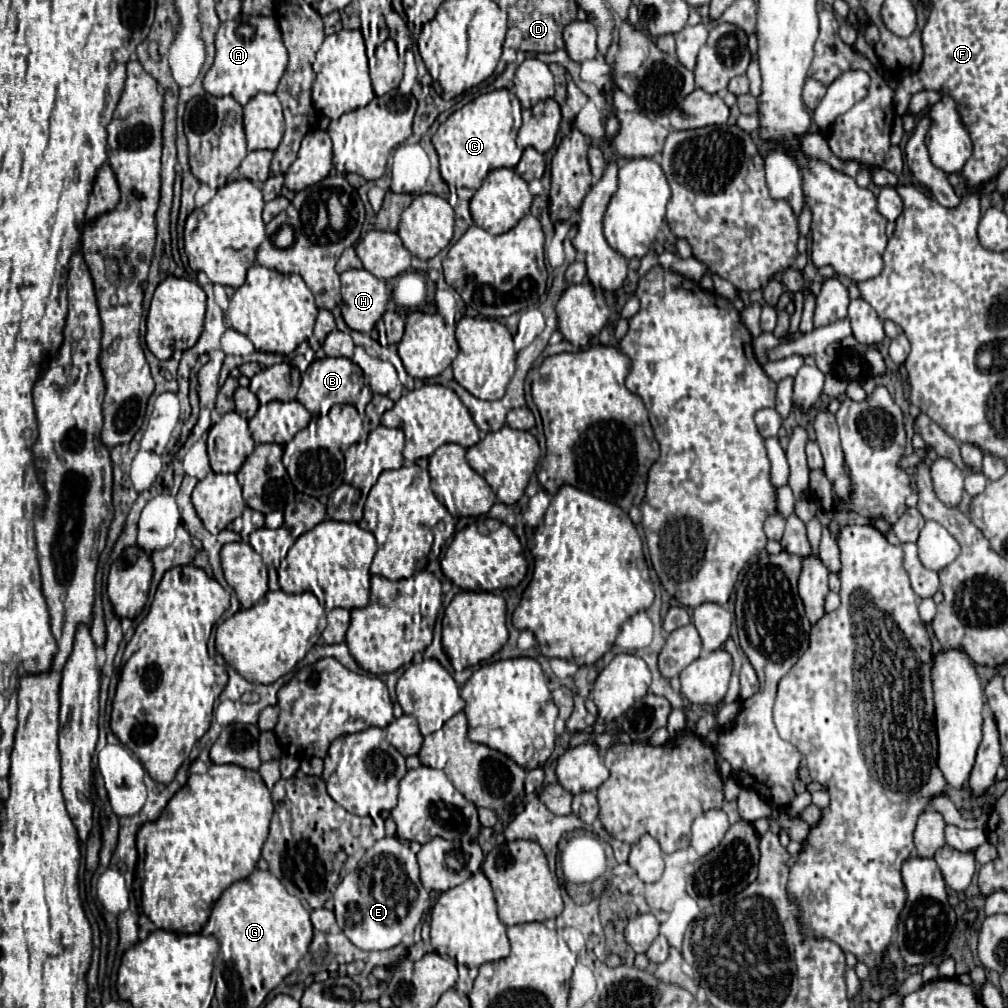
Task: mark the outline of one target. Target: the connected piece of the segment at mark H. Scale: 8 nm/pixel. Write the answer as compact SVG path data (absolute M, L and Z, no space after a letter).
M346 270L344 274L340 274L340 284L342 284L342 316L344 316L344 322L348 324L350 330L370 332L376 326L376 322L382 318L382 314L386 312L386 304L390 298L386 282L382 278L376 278L368 270Z

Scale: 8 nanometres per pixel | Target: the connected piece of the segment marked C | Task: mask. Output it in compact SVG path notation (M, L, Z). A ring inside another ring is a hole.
M494 90L480 94L450 118L440 124L432 136L432 144L440 156L440 174L448 186L454 188L480 188L488 172L496 168L514 168L522 156L516 146L516 134L522 125L522 108L510 90Z

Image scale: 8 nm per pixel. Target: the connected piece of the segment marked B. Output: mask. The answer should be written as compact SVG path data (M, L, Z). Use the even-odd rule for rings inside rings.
M324 358L324 360L314 360L308 370L302 374L302 386L298 390L298 402L306 406L306 410L312 414L312 416L325 416L329 413L334 404L355 404L358 416L363 417L362 429L360 434L362 435L355 442L360 440L366 441L370 433L369 418L366 414L361 415L359 413L365 413L366 406L372 400L373 393L369 386L364 385L364 374L360 372L360 366L354 364L352 360L348 358Z

